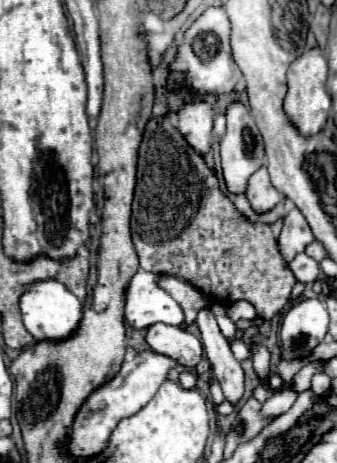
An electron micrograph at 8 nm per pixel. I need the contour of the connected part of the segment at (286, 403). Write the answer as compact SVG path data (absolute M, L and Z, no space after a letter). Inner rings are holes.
M283 388L277 396L273 396L273 398L269 398L269 400L265 400L263 402L263 408L261 408L261 416L263 418L275 418L275 416L279 416L279 414L283 414L283 412L287 412L291 406L293 406L293 402L297 400L297 392L293 392L291 388Z

